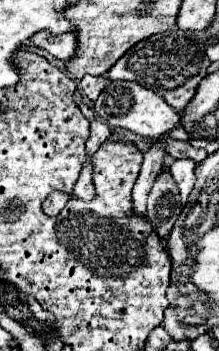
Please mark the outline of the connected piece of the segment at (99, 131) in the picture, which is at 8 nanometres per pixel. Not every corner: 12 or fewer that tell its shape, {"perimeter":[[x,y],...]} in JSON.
{"perimeter":[[92,121],[86,141],[88,155],[110,139],[112,131],[106,123]]}

